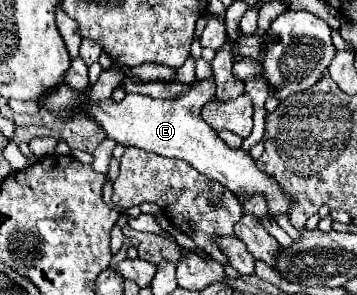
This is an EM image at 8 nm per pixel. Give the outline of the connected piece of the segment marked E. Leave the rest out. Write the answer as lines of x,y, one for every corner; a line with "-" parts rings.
210,76
210,78
190,86
190,90
186,94
182,94
180,98
156,100
150,96
140,96
140,94
126,94
126,98
122,102
88,100
86,110
96,122
102,124
102,128
106,130
106,136
114,138
118,144
136,146
136,148
156,152
156,154
168,156
168,158
186,160
200,174
206,174
208,178
218,180
236,196
244,194
250,198
260,190
266,194
268,214
286,214
292,200
278,188
276,180
262,174
248,152
244,152
240,148
238,150
228,148
218,138
218,134
202,120
200,110
208,100
214,98
214,90
216,90
216,82
214,82
214,76

